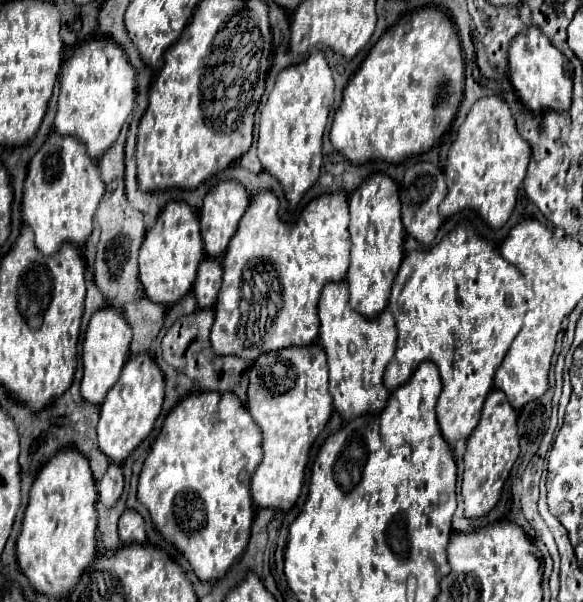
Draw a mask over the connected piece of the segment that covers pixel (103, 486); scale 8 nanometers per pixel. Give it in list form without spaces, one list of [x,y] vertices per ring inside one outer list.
[[[111,464],[105,472],[105,478],[99,482],[99,502],[107,508],[115,506],[123,494],[123,472],[121,466]]]

